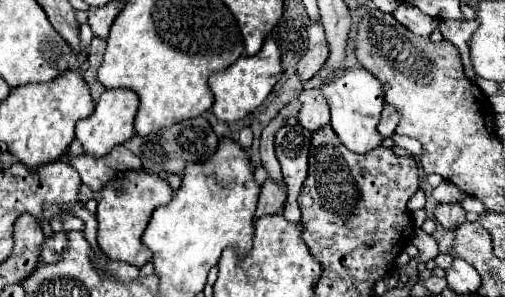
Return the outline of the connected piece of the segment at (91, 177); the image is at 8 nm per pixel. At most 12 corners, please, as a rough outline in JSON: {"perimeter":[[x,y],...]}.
{"perimeter":[[124,145],[110,155],[70,159],[80,179],[100,191],[118,173],[142,171],[142,163]]}

